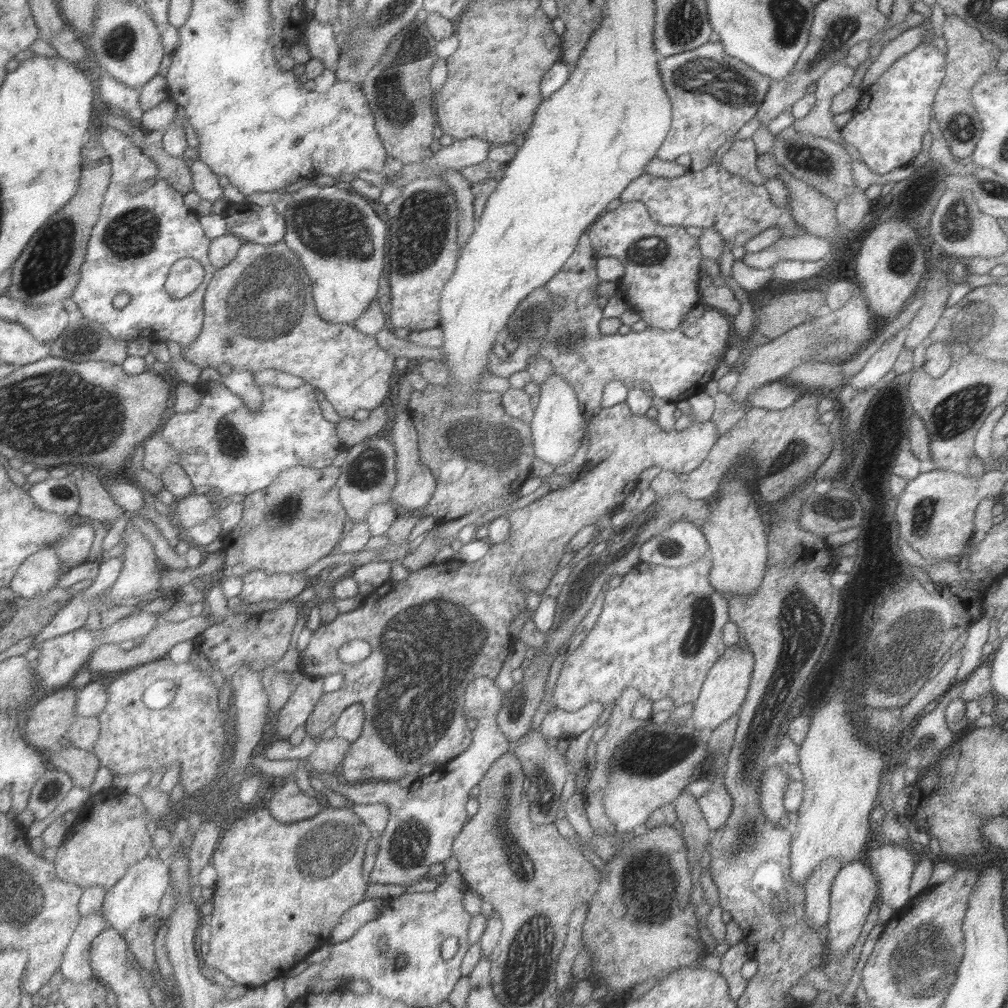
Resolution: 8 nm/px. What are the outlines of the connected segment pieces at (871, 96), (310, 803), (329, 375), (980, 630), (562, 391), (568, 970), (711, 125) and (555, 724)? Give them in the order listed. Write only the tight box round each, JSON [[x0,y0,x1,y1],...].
[[841,42,945,176],[269,776,323,824],[181,240,399,418],[955,616,991,684],[531,374,589,472],[557,906,587,994],[657,42,771,172],[541,702,605,740]]

